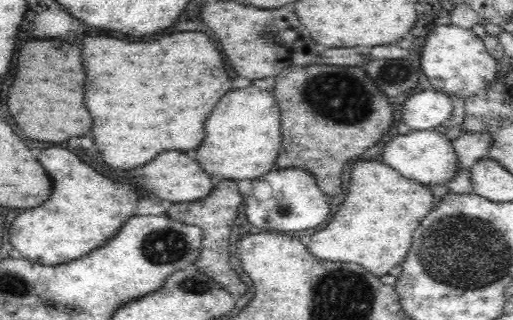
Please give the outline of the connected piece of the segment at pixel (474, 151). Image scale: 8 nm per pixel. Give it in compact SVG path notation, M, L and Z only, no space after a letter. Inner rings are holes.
M464 132L458 139L451 141L456 156L458 156L459 170L471 167L480 159L489 157L491 147L490 133L466 133Z

